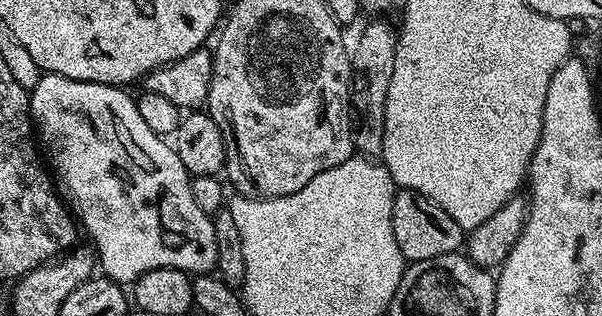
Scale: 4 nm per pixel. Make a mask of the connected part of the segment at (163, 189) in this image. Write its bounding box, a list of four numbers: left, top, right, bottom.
[30,74,216,284]

